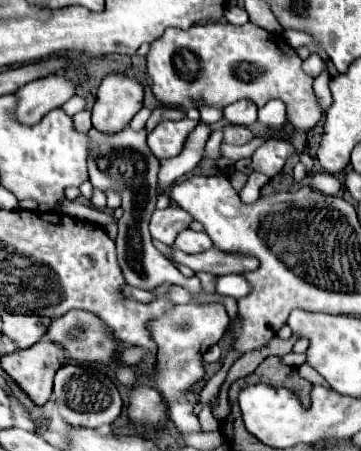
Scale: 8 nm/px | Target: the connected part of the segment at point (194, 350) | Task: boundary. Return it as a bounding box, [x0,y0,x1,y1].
[147,303,229,433]

